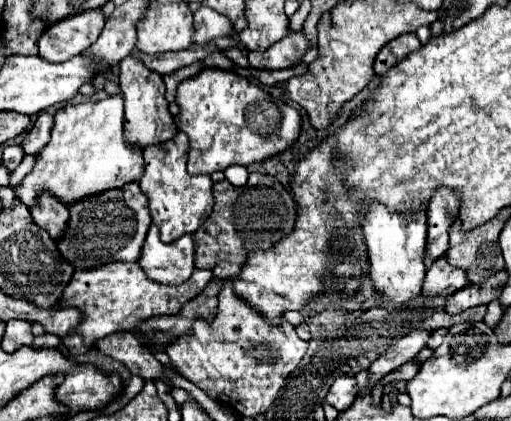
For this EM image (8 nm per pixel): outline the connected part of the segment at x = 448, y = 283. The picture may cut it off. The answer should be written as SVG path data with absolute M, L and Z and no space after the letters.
M439 257L433 261L433 265L427 269L425 283L423 283L423 293L425 295L449 295L467 285L465 271L449 265L447 257Z

